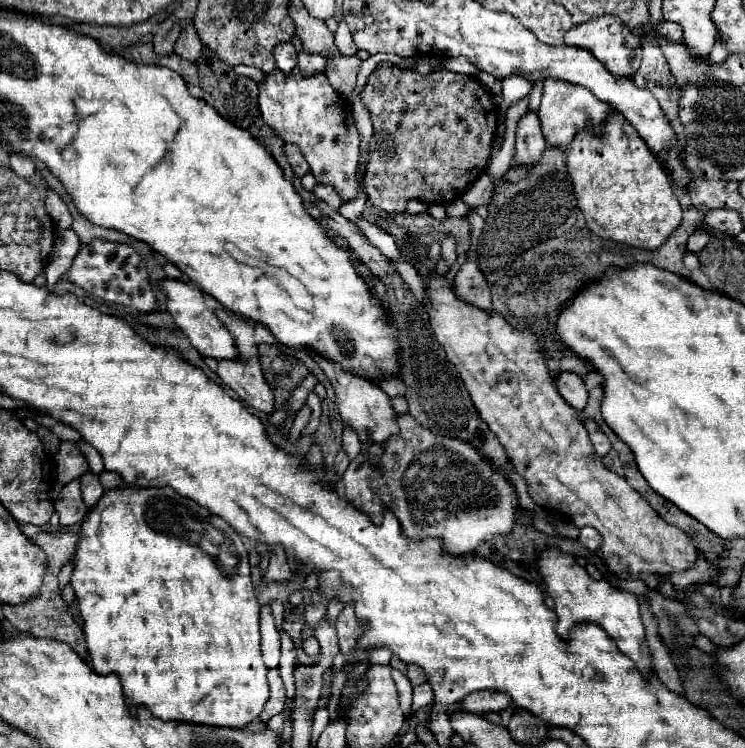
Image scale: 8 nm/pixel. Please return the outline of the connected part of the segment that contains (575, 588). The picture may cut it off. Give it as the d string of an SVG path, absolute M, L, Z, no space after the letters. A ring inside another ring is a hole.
M555 548L543 554L543 558L539 560L539 572L543 574L543 580L547 584L547 594L555 600L555 614L559 618L557 634L563 634L563 640L569 640L573 626L583 622L593 622L597 626L603 626L607 636L615 640L619 650L637 664L639 672L645 678L651 678L655 674L635 594L615 588L607 580L593 580L587 574L587 570L573 560L573 556L561 554Z

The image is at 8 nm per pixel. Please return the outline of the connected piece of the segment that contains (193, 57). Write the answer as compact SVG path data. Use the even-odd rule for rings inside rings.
M193 24L185 26L179 34L179 40L175 42L175 54L179 54L183 60L189 62L197 62L201 56L201 40L193 28Z

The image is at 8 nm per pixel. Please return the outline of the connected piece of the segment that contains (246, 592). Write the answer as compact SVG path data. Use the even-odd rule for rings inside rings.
M143 488L143 490L109 490L97 506L89 512L87 520L81 526L79 548L75 552L75 572L71 576L71 586L79 600L79 610L83 618L85 642L91 658L91 666L97 674L117 674L123 684L125 702L131 714L137 712L139 706L147 708L155 718L189 722L189 724L207 724L219 728L245 728L251 720L255 720L265 702L269 700L269 682L267 682L267 666L261 656L261 636L259 636L259 600L255 598L251 584L251 568L245 544L241 536L227 524L223 518L211 514L195 504L193 500L179 496L171 488ZM215 540L225 540L225 574L221 572L215 558Z

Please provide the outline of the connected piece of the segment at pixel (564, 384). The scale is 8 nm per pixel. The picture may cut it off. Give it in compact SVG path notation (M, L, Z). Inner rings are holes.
M563 372L557 378L557 388L559 388L559 394L565 398L567 404L571 404L577 410L583 410L585 408L587 398L589 398L589 392L587 392L585 382L583 382L583 378L579 374Z

